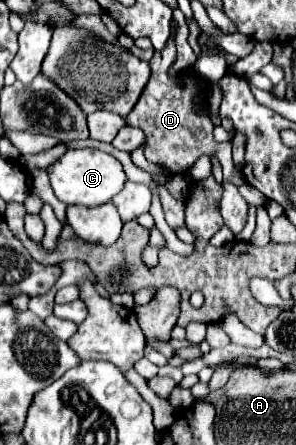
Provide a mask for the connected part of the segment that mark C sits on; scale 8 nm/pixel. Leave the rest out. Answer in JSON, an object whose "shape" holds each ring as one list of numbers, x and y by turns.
{"shape":[[99,149,67,151,55,165,47,169,47,173,57,199,65,205,103,205,111,201,111,197,115,197,127,181,121,161]]}

